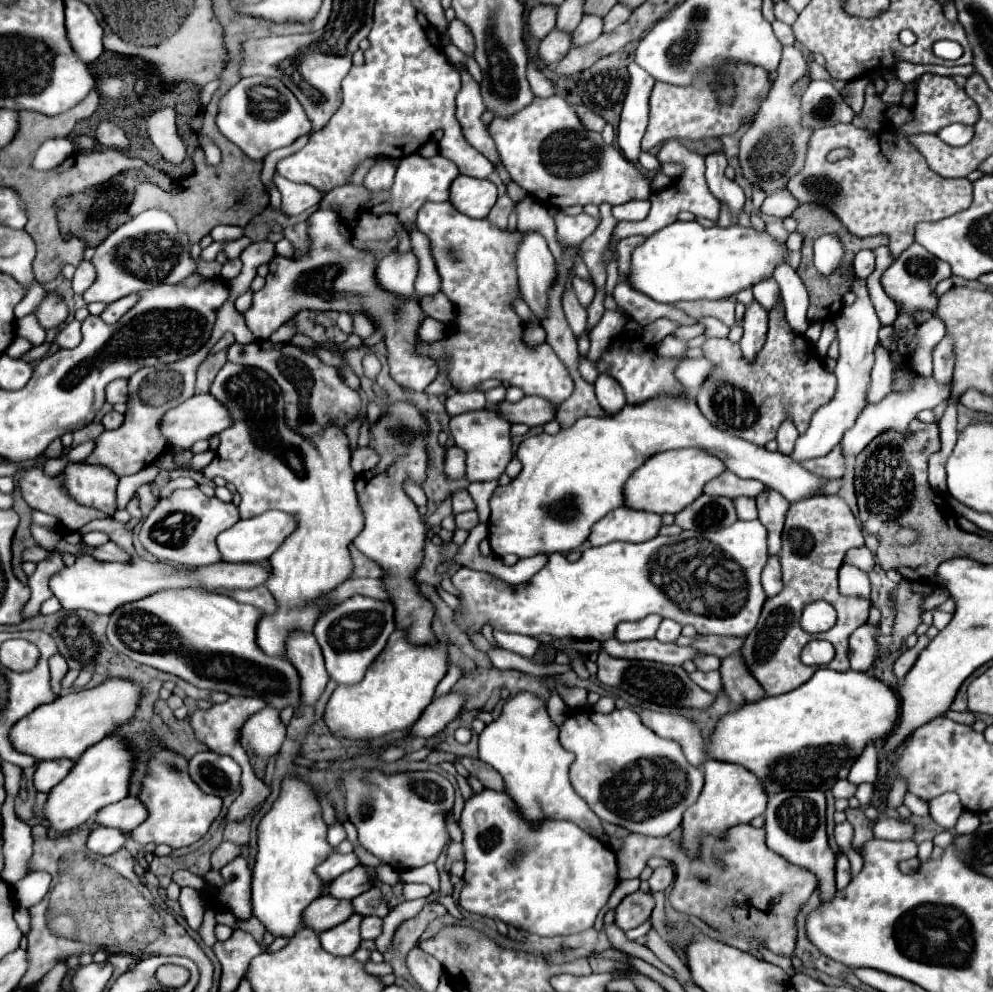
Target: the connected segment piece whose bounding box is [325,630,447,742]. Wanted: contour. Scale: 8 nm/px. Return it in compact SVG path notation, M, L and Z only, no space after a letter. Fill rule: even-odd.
M395 630L389 636L385 650L369 666L361 684L357 682L353 686L337 686L337 690L331 694L327 708L325 708L325 724L329 726L329 730L335 738L353 740L353 742L381 738L381 736L387 736L395 730L409 730L417 722L421 712L427 708L427 704L433 700L435 686L445 676L445 672L447 672L447 646L445 646L445 642L439 642L437 646L411 646L405 640L405 634Z

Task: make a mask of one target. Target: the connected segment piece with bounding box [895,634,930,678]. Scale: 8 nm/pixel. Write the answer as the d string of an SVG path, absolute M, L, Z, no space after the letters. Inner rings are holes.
M923 634L919 636L917 644L904 651L901 656L899 656L899 660L895 662L895 674L901 678L911 666L916 662L921 651L929 644L929 638Z

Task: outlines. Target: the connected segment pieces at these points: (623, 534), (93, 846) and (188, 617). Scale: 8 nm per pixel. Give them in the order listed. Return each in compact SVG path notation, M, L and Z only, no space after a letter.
M617 508L601 518L589 534L591 546L603 546L609 542L647 542L659 534L661 516L651 512L633 512L629 508Z
M95 828L87 838L87 850L99 856L109 856L117 852L125 842L125 834L117 828Z
M175 590L157 592L143 600L117 608L107 626L107 640L121 654L139 664L153 666L161 672L175 674L185 682L213 692L227 692L229 696L255 696L265 704L283 710L287 706L301 706L299 672L289 664L287 656L267 656L257 644L257 624L263 612L259 608L241 604L225 594L201 592L201 590Z

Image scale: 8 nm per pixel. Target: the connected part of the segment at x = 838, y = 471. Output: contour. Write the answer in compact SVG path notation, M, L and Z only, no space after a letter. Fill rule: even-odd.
M839 446L833 448L827 456L811 458L811 460L805 460L803 464L805 464L805 468L807 468L809 472L813 472L815 476L821 476L823 480L841 478L843 472L845 472L845 458L841 456Z

